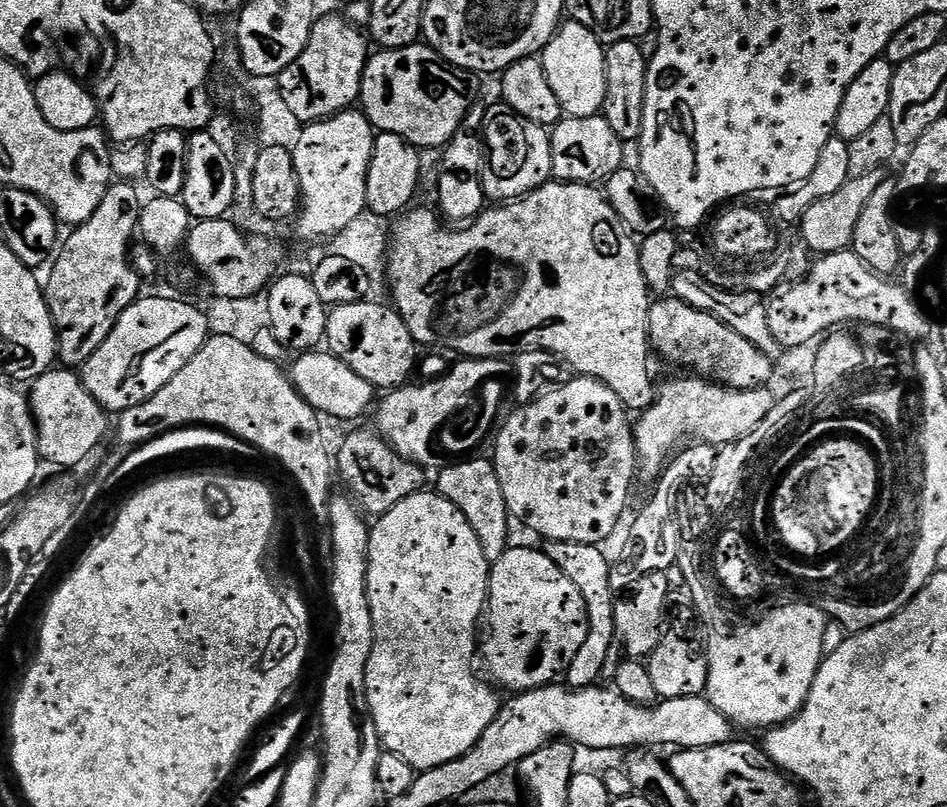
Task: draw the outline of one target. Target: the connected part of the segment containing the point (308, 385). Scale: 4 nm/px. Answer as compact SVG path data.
M313 350L299 353L290 367L292 384L302 394L302 398L318 414L333 416L336 420L356 420L373 411L378 400L377 389L366 378L354 374L346 362L339 360L333 352Z

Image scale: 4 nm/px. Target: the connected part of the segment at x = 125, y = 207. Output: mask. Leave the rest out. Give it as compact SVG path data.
M116 182L109 188L102 198L98 210L90 214L84 224L77 224L71 229L68 241L63 241L54 263L51 265L52 273L48 276L48 284L43 285L44 297L56 324L56 350L61 365L69 369L79 369L106 342L110 330L118 322L118 318L141 295L140 283L142 277L136 271L135 264L130 259L130 249L133 247L132 235L137 235L140 226L140 209L142 199L140 192L132 182Z

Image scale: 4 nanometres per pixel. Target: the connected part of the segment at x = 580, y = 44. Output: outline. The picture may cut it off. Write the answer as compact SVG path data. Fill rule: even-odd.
M561 23L556 37L545 46L542 53L546 82L550 82L550 90L554 90L565 117L590 118L601 115L606 98L605 45L601 44L587 23L568 23Z

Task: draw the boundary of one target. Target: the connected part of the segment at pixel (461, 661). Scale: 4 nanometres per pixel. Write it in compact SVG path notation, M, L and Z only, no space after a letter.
M421 490L398 502L384 516L379 517L371 525L368 534L368 597L370 598L370 614L374 618L374 650L370 650L370 662L366 662L366 698L368 709L374 718L374 726L378 730L378 738L383 751L398 754L405 762L415 768L417 773L430 770L434 766L442 766L442 762L454 762L454 758L462 758L466 750L482 738L486 726L494 722L500 712L502 700L496 697L497 689L491 683L483 684L476 677L472 669L472 659L478 656L478 636L476 640L476 627L481 627L482 617L486 612L488 602L488 574L490 562L486 554L482 554L482 546L478 546L478 534L470 530L470 522L462 518L458 506L454 506L445 498L432 490Z

